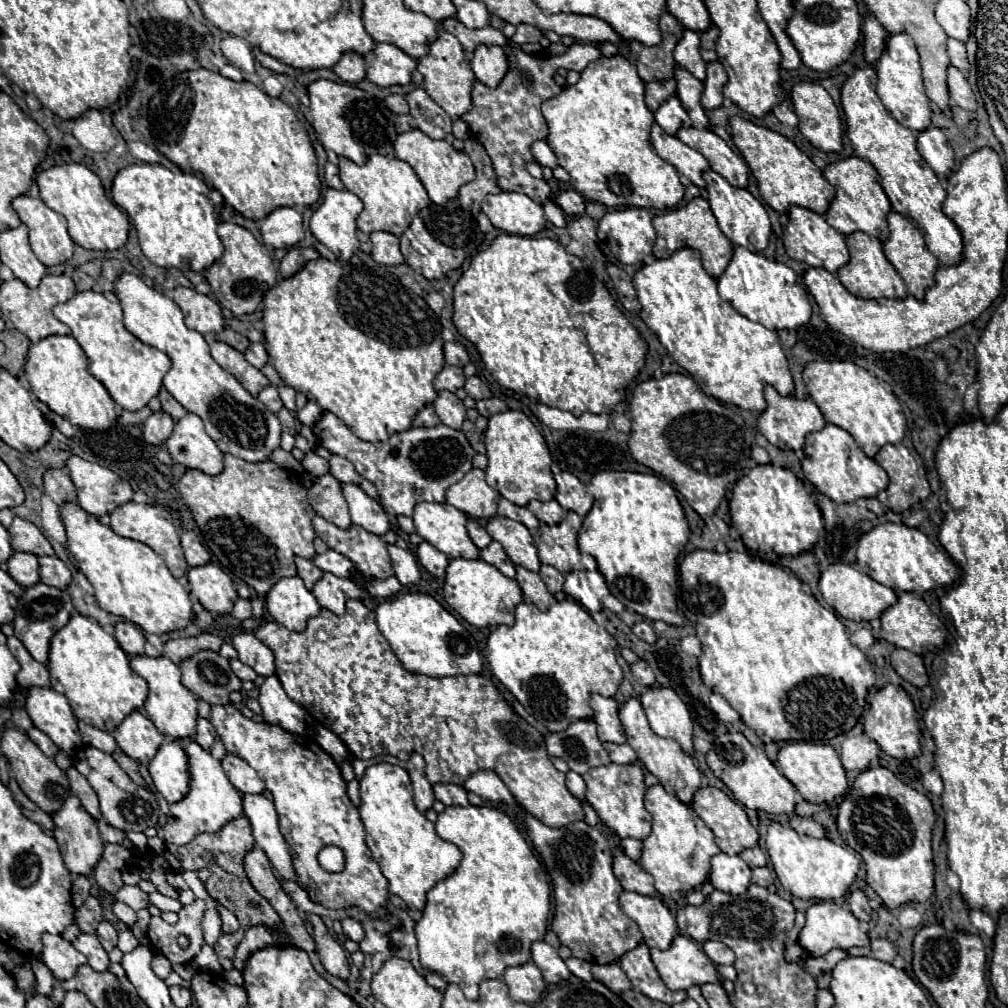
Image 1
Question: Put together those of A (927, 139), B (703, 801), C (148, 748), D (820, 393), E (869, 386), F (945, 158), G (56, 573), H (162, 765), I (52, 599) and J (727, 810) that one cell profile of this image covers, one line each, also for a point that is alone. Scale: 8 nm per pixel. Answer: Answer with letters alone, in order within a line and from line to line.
A F
B J
C
D E
G
H
I

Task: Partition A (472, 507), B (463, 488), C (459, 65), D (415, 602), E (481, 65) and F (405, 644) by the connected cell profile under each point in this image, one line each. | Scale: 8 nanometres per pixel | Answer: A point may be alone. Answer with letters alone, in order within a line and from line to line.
A B
C
D F
E

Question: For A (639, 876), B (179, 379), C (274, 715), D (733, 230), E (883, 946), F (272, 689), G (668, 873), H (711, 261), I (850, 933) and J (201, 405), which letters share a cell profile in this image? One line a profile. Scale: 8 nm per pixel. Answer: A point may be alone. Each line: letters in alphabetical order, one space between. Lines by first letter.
A
B J
C F
D
E
G
H
I

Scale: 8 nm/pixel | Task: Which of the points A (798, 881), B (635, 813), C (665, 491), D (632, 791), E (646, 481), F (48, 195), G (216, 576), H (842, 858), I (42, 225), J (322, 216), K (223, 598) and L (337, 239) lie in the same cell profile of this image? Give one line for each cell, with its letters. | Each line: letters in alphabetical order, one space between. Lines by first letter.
A H
B D
C E
F
G K
I
J L

